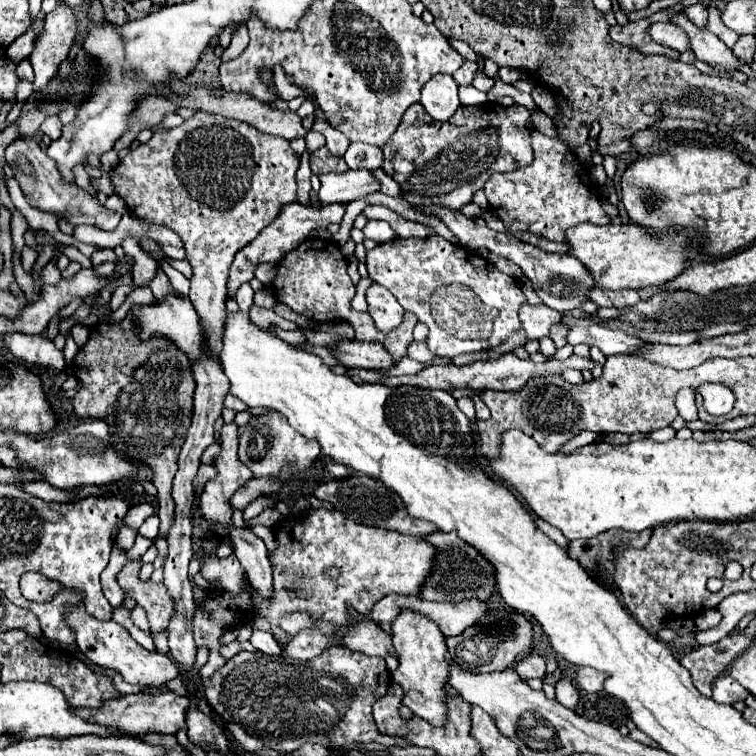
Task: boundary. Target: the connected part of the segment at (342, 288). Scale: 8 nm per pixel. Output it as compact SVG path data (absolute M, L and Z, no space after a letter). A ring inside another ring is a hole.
M306 239L296 249L288 251L276 267L276 279L272 283L272 291L276 299L284 305L288 305L292 311L312 319L312 321L348 321L356 329L358 341L380 341L390 349L390 353L396 359L402 359L406 355L406 347L412 341L412 329L416 325L416 317L412 313L404 315L402 327L398 331L392 331L388 335L382 335L376 331L372 317L368 313L358 313L350 307L350 301L354 297L354 285L350 275L346 273L346 259L340 253L340 247L332 241L320 241L320 239Z

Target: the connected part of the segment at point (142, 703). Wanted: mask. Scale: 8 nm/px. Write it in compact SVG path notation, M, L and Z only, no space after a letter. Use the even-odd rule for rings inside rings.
M172 691L166 693L138 693L138 695L122 695L120 699L106 701L100 709L78 709L78 713L86 713L86 721L96 721L102 725L118 727L124 733L178 733L180 729L186 729L186 713L190 709L188 697L180 697Z

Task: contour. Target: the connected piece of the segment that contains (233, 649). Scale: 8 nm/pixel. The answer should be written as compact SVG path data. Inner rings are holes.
M234 641L227 645L224 645L224 647L222 647L221 653L224 659L228 661L228 659L231 659L236 653L240 652L241 650L246 650L249 652L257 651L255 647L252 645L252 643L250 643L250 641L239 642L239 643L238 641Z

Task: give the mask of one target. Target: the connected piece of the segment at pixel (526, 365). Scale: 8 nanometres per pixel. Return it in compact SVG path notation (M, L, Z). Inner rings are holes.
M506 353L498 359L490 361L476 361L470 365L450 365L450 367L440 367L432 365L422 369L416 375L408 377L410 385L416 387L426 387L426 389L442 389L442 391L452 391L452 389L472 389L472 391L482 391L482 389L498 389L498 391L516 391L522 389L522 385L528 381L528 377L538 377L538 375L552 375L552 373L562 373L564 369L594 369L598 363L590 357L578 357L572 355L566 361L556 361L556 359L546 359L544 363L534 363L534 361L522 361L514 353Z

